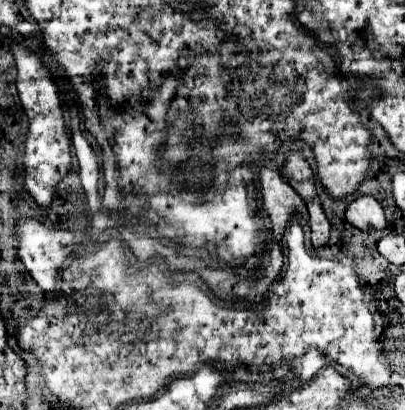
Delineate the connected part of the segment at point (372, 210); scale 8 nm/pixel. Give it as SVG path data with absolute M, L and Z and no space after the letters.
M359 197L355 199L345 213L347 221L361 229L361 231L379 231L385 229L387 221L385 221L385 213L381 209L381 205L373 199L373 197Z

